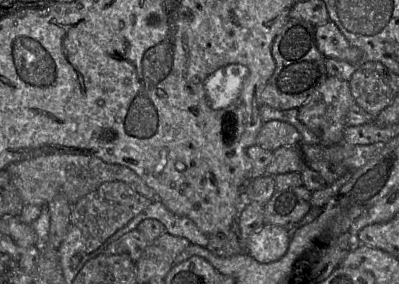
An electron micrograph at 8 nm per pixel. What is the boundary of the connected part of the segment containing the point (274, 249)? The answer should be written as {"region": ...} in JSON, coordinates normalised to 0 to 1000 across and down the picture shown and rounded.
{"region":[[[662,789],[617,852],[617,887],[649,926],[699,915],[719,887],[724,813],[709,799]]]}

